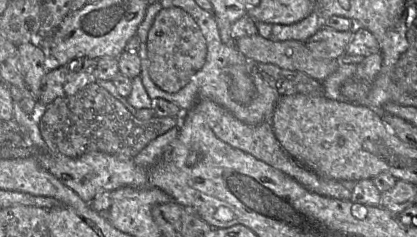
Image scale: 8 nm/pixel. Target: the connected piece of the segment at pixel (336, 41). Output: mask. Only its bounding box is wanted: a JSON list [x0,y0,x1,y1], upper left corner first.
[305,27,353,59]

